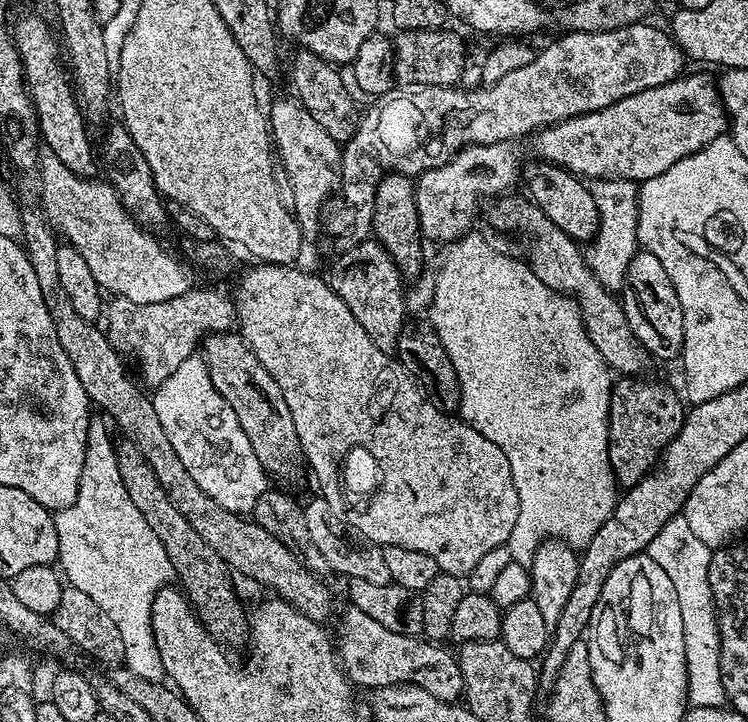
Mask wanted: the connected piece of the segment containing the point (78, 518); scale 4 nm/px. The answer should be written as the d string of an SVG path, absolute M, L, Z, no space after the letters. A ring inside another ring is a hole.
M92 418L88 422L86 458L82 462L78 494L69 508L59 509L54 516L58 534L58 568L71 587L82 590L82 594L90 594L90 598L94 598L94 602L98 602L98 606L110 614L114 626L118 626L124 647L123 667L138 674L138 678L160 682L165 679L165 674L152 633L152 603L156 591L173 579L172 563L170 558L166 558L162 542L158 542L158 534L146 526L146 518L142 518L142 514L138 514L138 506L130 502L126 486L122 486L122 476L118 474L116 444L108 433L109 425L103 419L100 420Z

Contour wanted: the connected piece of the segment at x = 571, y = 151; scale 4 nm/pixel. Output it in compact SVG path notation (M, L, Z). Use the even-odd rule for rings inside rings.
M681 75L657 88L642 90L642 94L630 94L630 98L614 102L614 106L606 106L581 116L571 116L568 120L542 128L535 133L531 141L532 148L540 155L537 157L541 161L557 164L559 168L571 172L573 177L587 178L592 182L603 179L643 182L660 176L662 170L670 170L674 162L702 150L710 142L725 135L729 127L728 114L724 111L724 103L720 101L717 81L713 77L711 80L708 76L688 75Z

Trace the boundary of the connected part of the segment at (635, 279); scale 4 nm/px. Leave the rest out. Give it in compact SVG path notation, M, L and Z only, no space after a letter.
M643 250L636 251L628 272L624 275L623 292L624 313L636 343L649 357L652 355L660 360L672 360L676 356L677 359L684 351L682 306L678 302L678 294L674 294L674 286L662 262L658 262L654 254Z

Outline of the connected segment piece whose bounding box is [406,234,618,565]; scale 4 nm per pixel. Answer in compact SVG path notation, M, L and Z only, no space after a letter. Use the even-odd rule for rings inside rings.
M465 234L459 240L453 240L447 245L444 257L440 260L440 269L436 272L436 280L424 271L409 287L406 294L407 307L412 311L426 307L432 300L432 317L430 323L432 329L438 334L442 346L446 346L446 354L450 354L450 362L454 362L454 370L458 374L460 383L460 406L458 409L459 419L464 420L478 434L490 438L506 454L510 462L510 474L514 478L514 490L518 490L518 522L510 534L506 547L510 550L512 560L519 564L531 565L536 547L542 538L563 539L573 550L582 550L598 534L598 526L610 518L610 514L616 508L618 499L618 483L612 472L611 462L608 460L608 402L611 398L612 385L614 383L613 373L608 363L602 358L600 351L590 342L590 338L584 329L584 317L580 315L580 307L575 300L556 292L538 274L532 271L532 265L523 259L515 260L504 252L499 252L492 244L487 244L480 236Z

